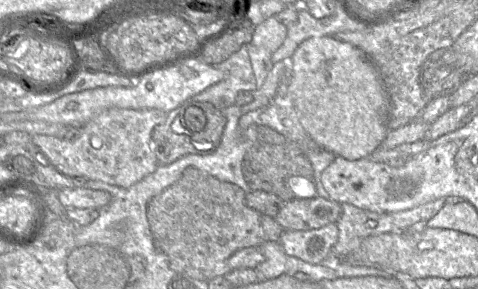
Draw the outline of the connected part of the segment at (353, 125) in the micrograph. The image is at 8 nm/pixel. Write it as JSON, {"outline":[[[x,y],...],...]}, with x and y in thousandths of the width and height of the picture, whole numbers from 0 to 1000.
{"outline":[[[695,125],[649,131],[628,152],[607,208],[607,329],[611,332],[621,408],[634,446],[651,478],[690,529],[699,529],[701,547],[713,543],[722,554],[743,557],[772,543],[803,484],[812,450],[812,412],[816,391],[816,339],[801,287],[799,266],[772,197],[753,170],[738,156],[709,142]]]}

